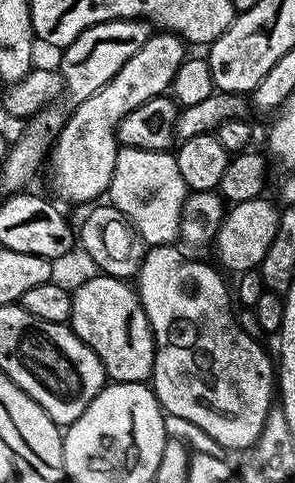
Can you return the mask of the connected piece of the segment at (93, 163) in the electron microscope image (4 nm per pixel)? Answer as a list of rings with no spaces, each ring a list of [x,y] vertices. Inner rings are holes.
[[[109,81],[97,93],[87,99],[80,99],[74,104],[75,112],[66,116],[63,128],[55,139],[53,148],[49,153],[49,167],[55,174],[55,191],[67,203],[96,202],[98,195],[108,194],[110,179],[113,177],[114,162],[121,144],[117,138],[119,123],[126,115],[133,113],[133,109],[119,109],[119,91],[107,93],[114,81]]]

